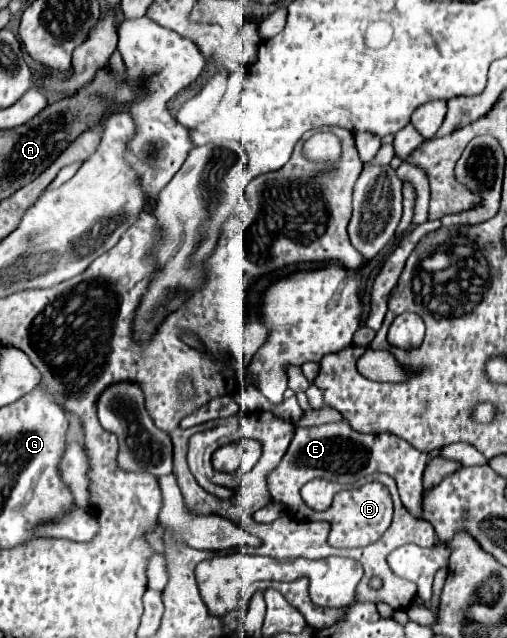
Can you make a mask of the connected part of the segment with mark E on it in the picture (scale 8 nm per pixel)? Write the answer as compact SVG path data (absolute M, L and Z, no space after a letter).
M346 421L326 423L320 427L298 427L286 455L280 465L268 473L266 487L272 501L282 503L288 513L300 521L318 521L318 513L312 511L300 497L302 485L322 477L338 483L354 483L368 473L388 473L400 491L402 505L412 517L422 517L422 473L428 463L428 455L414 449L408 441L394 437L392 433L370 433L362 435L354 431Z

